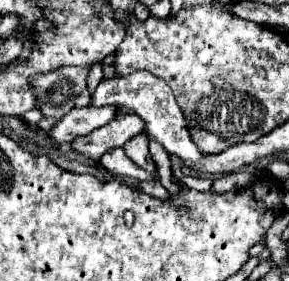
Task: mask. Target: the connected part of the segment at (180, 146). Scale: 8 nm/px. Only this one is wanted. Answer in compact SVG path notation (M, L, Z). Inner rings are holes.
M132 73L130 77L122 77L122 79L100 81L96 91L92 93L90 105L92 107L114 105L114 107L132 111L134 115L138 115L146 123L148 135L152 135L156 141L160 141L170 155L178 155L180 159L190 159L190 161L200 161L204 157L202 151L190 141L186 121L174 101L174 95L170 93L170 87L162 79L158 79L150 73Z

